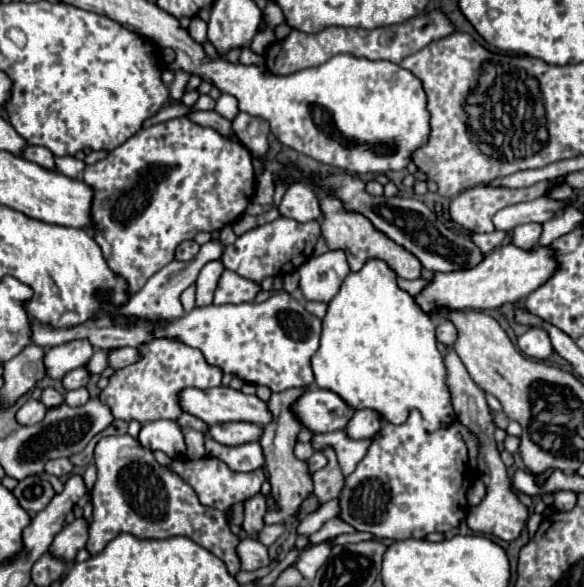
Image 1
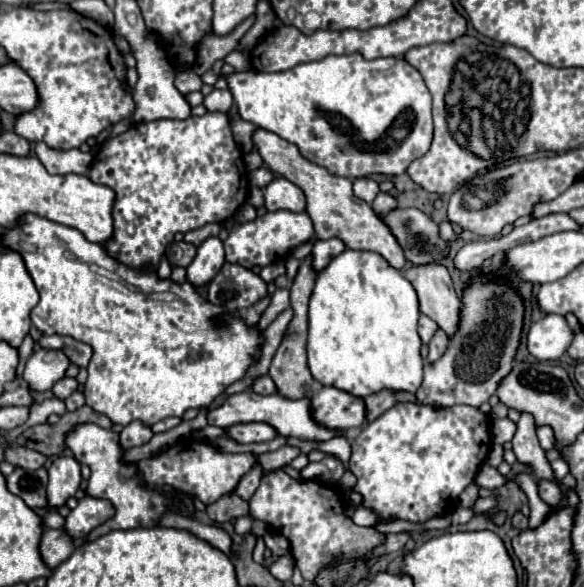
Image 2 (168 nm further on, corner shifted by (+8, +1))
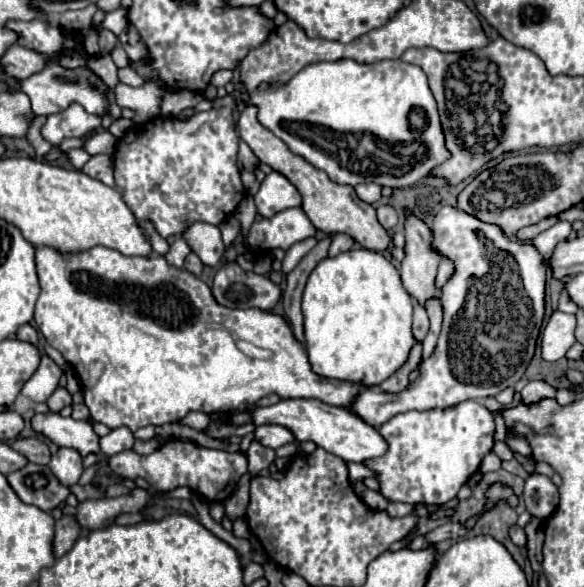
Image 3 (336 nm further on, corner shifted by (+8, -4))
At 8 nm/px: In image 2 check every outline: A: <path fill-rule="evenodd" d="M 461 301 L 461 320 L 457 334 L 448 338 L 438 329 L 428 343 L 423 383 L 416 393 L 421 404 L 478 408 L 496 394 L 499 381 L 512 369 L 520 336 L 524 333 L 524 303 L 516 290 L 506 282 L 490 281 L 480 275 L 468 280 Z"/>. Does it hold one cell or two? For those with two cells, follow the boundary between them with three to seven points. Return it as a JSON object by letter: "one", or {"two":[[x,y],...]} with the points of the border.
{"A":{"two":[[450,338],[445,352],[434,362],[427,363]]}}

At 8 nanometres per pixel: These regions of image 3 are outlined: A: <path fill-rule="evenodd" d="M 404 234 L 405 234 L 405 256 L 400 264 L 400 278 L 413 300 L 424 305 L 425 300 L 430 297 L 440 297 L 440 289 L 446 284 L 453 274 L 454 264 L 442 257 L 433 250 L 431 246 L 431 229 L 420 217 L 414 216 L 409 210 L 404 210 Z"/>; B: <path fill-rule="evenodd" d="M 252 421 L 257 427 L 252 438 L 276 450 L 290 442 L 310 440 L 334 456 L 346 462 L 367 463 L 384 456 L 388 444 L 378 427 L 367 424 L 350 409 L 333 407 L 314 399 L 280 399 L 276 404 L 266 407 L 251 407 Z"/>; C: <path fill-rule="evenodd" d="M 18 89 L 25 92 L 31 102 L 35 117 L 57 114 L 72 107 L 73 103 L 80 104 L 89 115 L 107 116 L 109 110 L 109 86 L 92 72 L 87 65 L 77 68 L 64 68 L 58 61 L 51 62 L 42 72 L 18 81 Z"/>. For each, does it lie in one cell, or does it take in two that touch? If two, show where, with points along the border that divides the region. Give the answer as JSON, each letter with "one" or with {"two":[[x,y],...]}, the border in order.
{"A":{"two":[[442,259],[438,263],[434,278],[434,287],[438,292]]},"B":{"two":[[257,427],[261,424],[279,423],[284,425],[297,441]]},"C":"one"}

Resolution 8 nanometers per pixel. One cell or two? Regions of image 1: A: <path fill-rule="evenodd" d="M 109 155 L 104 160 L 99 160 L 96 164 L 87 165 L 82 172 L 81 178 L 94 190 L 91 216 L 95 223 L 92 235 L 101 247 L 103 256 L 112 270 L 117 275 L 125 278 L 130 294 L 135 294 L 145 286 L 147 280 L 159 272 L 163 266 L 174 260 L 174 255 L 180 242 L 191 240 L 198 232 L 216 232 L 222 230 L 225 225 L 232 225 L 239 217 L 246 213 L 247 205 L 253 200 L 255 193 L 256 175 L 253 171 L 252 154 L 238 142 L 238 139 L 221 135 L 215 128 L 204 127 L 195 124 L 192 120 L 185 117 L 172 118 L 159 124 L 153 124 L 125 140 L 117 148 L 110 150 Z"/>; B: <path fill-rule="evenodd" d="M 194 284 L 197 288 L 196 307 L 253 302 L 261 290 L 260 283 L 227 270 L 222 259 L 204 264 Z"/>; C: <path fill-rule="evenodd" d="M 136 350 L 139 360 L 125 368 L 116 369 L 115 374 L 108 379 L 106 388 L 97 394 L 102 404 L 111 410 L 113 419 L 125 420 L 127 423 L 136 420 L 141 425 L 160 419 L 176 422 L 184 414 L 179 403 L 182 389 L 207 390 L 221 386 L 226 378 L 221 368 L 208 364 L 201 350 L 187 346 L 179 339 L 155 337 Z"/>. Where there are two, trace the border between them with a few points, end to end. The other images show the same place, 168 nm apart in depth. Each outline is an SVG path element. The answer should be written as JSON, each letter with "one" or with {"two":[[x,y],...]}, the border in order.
{"A":"one","B":{"two":[[225,268],[213,292],[212,303]]},"C":"one"}

